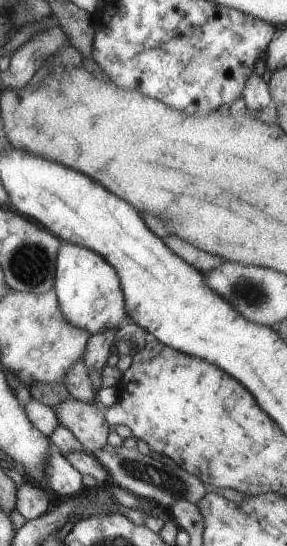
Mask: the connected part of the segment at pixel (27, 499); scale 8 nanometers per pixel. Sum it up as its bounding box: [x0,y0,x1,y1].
[16,479,53,521]

